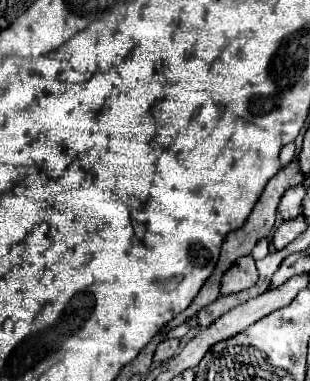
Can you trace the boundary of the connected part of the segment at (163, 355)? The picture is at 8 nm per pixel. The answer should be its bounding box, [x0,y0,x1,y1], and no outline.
[153,338,179,362]

